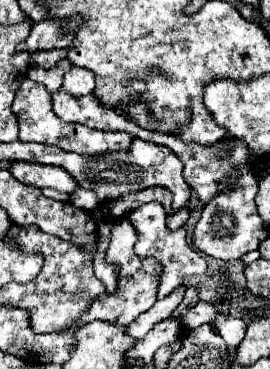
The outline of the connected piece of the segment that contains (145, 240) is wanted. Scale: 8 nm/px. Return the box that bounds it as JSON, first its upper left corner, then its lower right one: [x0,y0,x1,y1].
[130,202,206,297]

